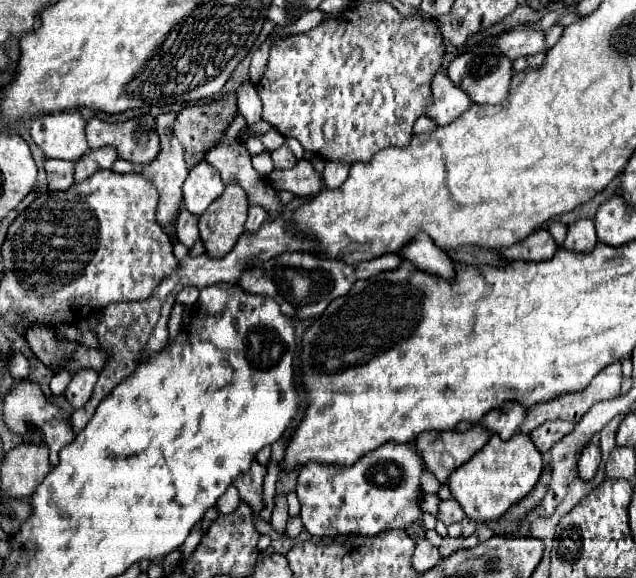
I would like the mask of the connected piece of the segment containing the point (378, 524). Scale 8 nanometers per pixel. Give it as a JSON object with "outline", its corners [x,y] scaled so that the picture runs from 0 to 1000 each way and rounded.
{"outline":[[[610,766],[553,808],[481,804],[469,815],[465,856],[472,863],[475,905],[491,926],[591,926],[613,912],[638,912],[664,891],[660,825],[670,815],[651,766]]]}

